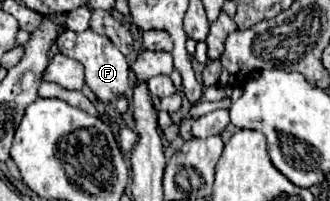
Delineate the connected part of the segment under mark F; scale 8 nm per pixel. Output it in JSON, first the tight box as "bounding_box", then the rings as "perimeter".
{"bounding_box":[58,28,132,104],"perimeter":[[[90,28],[84,30],[84,32],[66,30],[66,32],[62,32],[58,36],[58,48],[60,48],[62,54],[66,54],[66,56],[78,60],[78,62],[82,62],[82,66],[86,70],[86,84],[96,94],[96,98],[102,100],[104,104],[114,102],[118,96],[126,94],[132,88],[128,60],[126,60],[126,56],[116,46],[112,46],[110,38],[104,38],[104,36],[96,34]]]}

